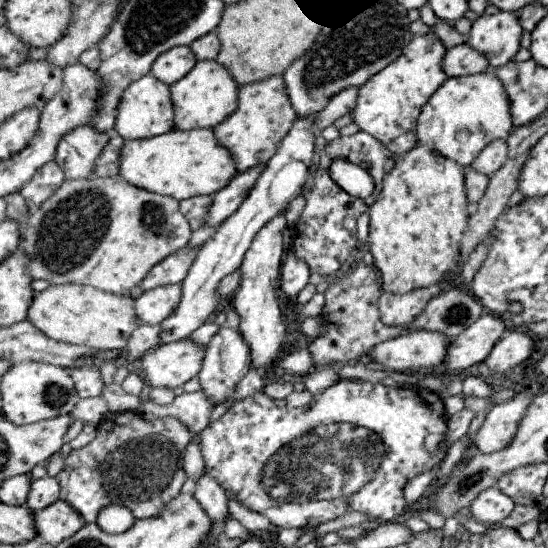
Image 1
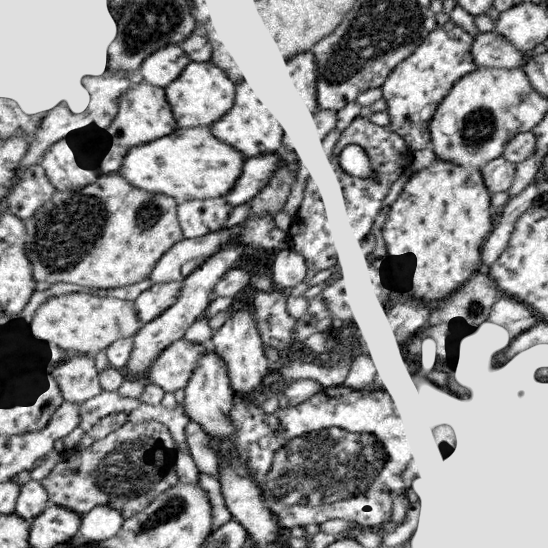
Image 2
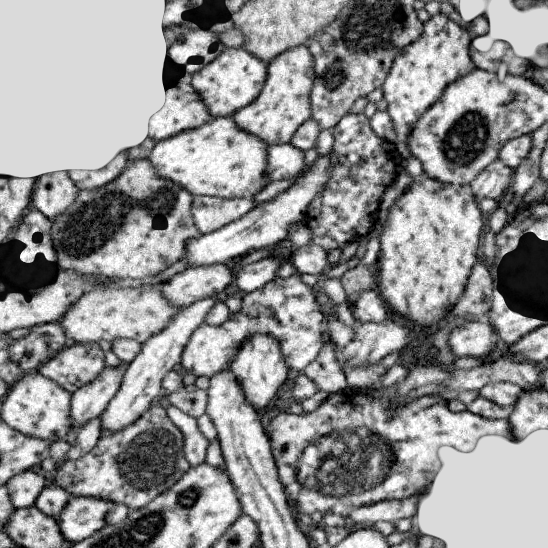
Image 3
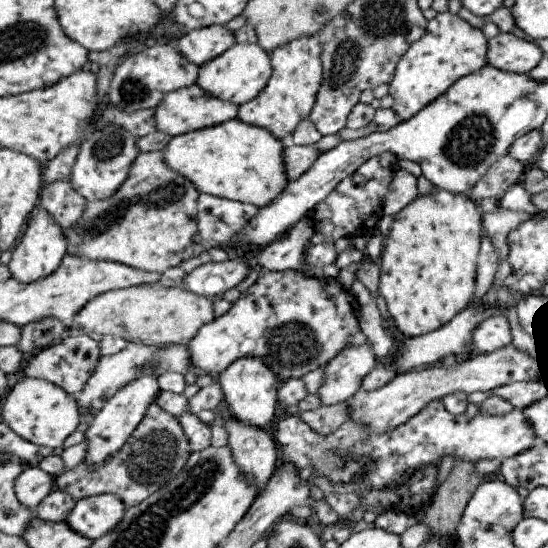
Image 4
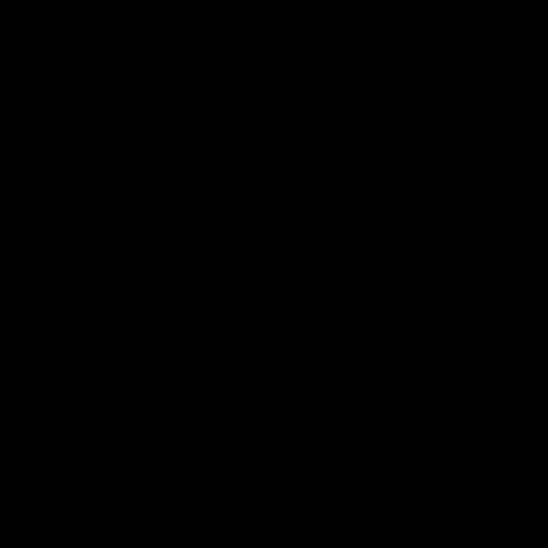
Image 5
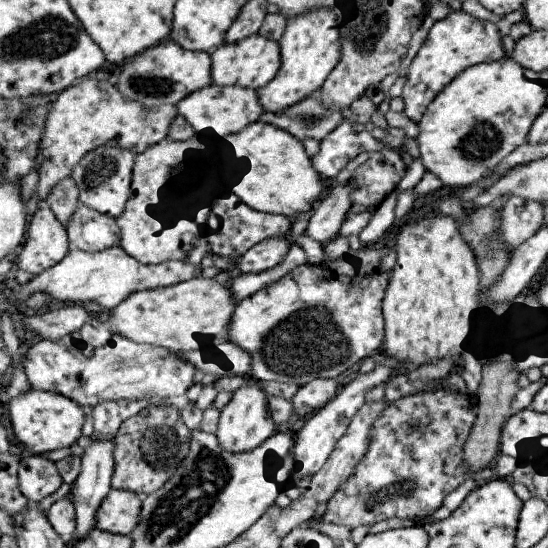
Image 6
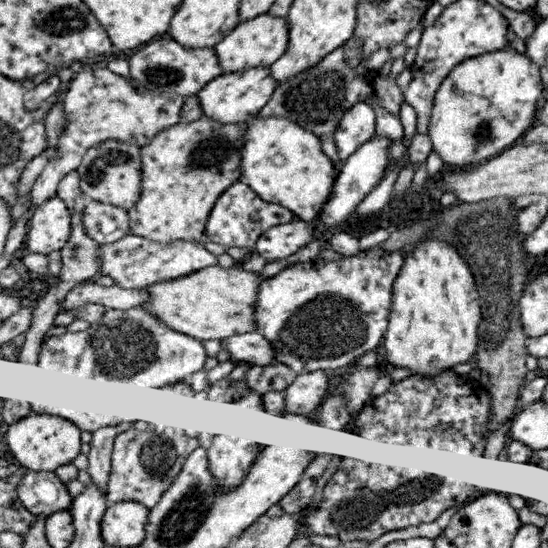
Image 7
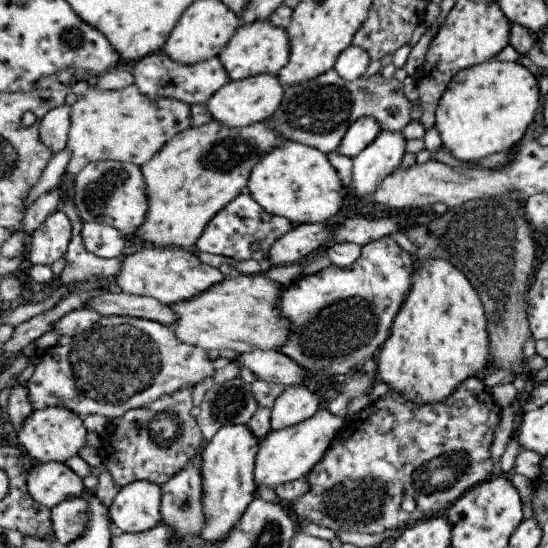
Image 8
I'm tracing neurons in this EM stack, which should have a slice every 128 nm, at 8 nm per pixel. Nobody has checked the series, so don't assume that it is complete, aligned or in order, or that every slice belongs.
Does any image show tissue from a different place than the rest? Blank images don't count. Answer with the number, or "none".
none

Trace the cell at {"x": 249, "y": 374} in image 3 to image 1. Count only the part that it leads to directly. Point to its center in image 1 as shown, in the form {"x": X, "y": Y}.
{"x": 261, "y": 322}

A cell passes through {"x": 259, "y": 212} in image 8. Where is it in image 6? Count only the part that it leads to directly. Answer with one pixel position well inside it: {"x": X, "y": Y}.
{"x": 234, "y": 228}

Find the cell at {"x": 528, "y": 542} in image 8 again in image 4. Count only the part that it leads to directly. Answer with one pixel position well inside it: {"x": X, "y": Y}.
{"x": 543, "y": 504}

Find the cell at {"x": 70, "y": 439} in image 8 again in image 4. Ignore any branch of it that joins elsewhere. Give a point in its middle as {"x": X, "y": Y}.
{"x": 43, "y": 413}

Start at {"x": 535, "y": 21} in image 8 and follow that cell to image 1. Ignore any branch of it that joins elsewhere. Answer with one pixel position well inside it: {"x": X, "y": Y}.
{"x": 451, "y": 1}

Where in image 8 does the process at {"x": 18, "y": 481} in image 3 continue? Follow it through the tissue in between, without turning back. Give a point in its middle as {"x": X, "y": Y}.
{"x": 50, "y": 484}

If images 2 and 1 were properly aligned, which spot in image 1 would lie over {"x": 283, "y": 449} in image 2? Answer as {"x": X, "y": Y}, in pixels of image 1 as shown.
{"x": 295, "y": 444}

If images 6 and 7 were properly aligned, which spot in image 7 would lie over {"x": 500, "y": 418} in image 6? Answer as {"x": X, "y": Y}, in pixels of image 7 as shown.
{"x": 502, "y": 411}

